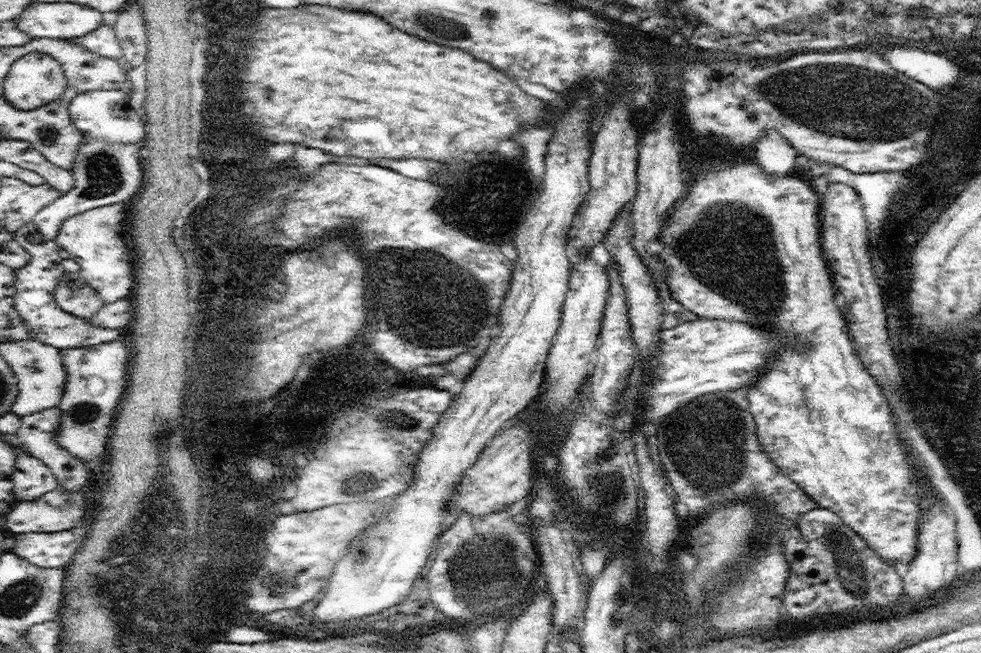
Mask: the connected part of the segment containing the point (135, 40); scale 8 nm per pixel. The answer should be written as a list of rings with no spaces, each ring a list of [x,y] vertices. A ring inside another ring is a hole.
[[[135,6],[135,8],[127,8],[127,12],[123,12],[119,16],[119,20],[111,26],[115,26],[117,36],[121,38],[121,44],[125,48],[125,56],[119,60],[123,66],[131,64],[131,66],[143,66],[147,64],[147,26],[145,26],[145,8]]]

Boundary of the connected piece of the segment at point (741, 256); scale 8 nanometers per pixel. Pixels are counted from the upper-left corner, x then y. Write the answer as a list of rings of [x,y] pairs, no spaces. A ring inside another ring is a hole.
[[[755,160],[749,162],[727,162],[727,166],[713,166],[713,168],[705,168],[703,172],[697,174],[695,180],[689,182],[687,192],[683,194],[681,200],[675,202],[673,210],[667,216],[667,222],[663,226],[663,230],[659,232],[659,244],[663,244],[661,248],[661,260],[669,266],[669,274],[667,274],[667,288],[671,298],[681,304],[685,310],[693,312],[697,318],[703,316],[705,320],[729,320],[729,322],[749,322],[757,328],[765,328],[765,332],[769,332],[771,336],[777,336],[783,350],[777,350],[777,358],[765,368],[765,372],[755,380],[753,386],[749,386],[747,392],[747,400],[749,400],[749,412],[753,416],[755,428],[757,428],[757,440],[763,446],[765,454],[775,462],[775,468],[783,470],[803,492],[805,496],[809,496],[819,508],[827,508],[833,514],[837,514],[843,524],[847,528],[853,528],[853,532],[857,532],[857,536],[861,536],[869,548],[873,552],[877,552],[889,566],[895,566],[897,562],[909,564],[917,552],[917,520],[921,516],[921,512],[925,510],[923,504],[923,490],[921,484],[925,482],[925,476],[919,474],[917,466],[909,460],[907,454],[907,446],[905,442],[899,438],[897,432],[897,424],[893,420],[893,412],[889,410],[887,398],[883,396],[883,392],[879,390],[875,378],[871,376],[871,372],[867,370],[867,366],[863,366],[859,354],[853,352],[849,338],[843,332],[845,320],[839,312],[839,308],[833,302],[833,294],[835,294],[835,286],[831,282],[831,274],[827,268],[827,262],[823,258],[823,248],[821,248],[821,222],[819,222],[819,196],[813,188],[809,188],[803,180],[793,178],[793,176],[783,176],[783,178],[773,178],[767,176]],[[727,186],[733,188],[741,188],[741,194],[757,194],[759,196],[759,212],[749,212],[745,206],[739,204],[723,204],[723,202],[715,202],[715,204],[705,204],[705,198],[713,192],[719,192]]]

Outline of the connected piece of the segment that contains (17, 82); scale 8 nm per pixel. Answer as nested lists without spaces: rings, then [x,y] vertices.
[[[31,52],[29,56],[13,64],[13,70],[9,72],[9,78],[5,82],[5,94],[13,108],[23,110],[23,112],[35,112],[47,104],[61,100],[65,92],[69,90],[69,78],[71,76],[67,76],[61,60],[57,60],[55,56],[47,52]]]

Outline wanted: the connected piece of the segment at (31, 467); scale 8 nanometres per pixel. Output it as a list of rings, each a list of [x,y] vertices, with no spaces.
[[[17,450],[17,454],[17,472],[11,476],[11,482],[15,484],[15,502],[33,502],[61,486],[53,468],[41,458],[35,458],[23,450]]]

